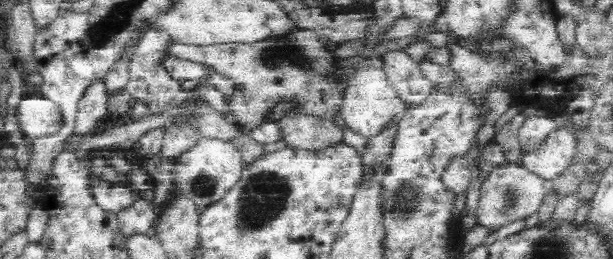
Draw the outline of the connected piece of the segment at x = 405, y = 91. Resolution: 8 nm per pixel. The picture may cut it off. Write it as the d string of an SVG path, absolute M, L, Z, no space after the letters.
M401 45L397 51L385 53L383 62L383 69L385 70L384 73L386 74L388 84L391 84L395 88L396 96L404 105L404 110L406 111L409 108L421 105L421 102L429 95L432 85L423 77L423 73L420 71L420 65L414 63L411 57L403 52Z

